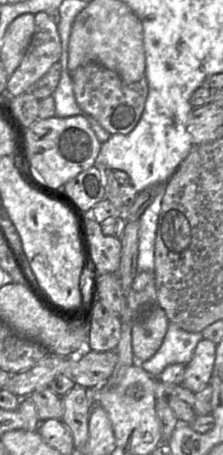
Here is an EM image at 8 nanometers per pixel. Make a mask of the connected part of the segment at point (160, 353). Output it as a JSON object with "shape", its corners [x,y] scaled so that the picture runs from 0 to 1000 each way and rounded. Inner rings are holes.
{"shape":[[[758,708],[709,771],[668,791],[619,800],[677,826],[713,829],[762,800],[839,802],[865,785],[879,758],[906,745],[901,730],[843,730]]]}

